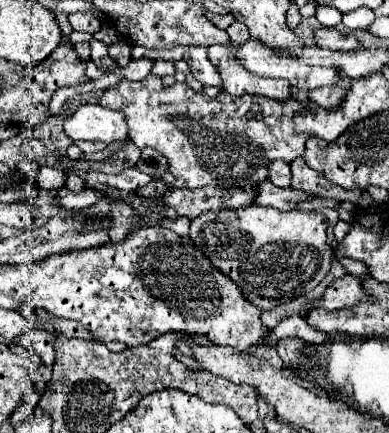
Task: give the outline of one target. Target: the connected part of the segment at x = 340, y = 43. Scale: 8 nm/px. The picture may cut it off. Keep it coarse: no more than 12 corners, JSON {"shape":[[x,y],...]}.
{"shape":[[332,28],[316,32],[316,44],[326,50],[358,50],[362,42]]}

